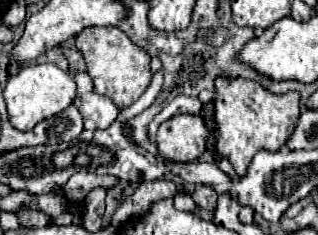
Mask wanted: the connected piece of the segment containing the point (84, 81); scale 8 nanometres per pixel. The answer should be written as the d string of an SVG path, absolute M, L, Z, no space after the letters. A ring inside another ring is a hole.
M72 72L74 82L78 84L78 94L74 100L74 106L80 110L84 118L84 128L96 130L96 128L108 128L110 122L116 120L118 108L114 102L106 96L100 96L94 92L92 80L86 72Z

